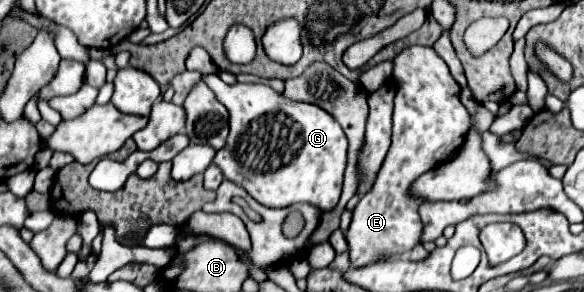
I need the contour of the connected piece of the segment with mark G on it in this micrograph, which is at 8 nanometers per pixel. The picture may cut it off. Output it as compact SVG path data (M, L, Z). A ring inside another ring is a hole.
M206 74L204 80L230 114L230 136L226 140L226 146L214 156L214 164L220 166L224 178L242 186L256 202L268 208L286 208L300 202L318 206L320 210L332 210L336 206L342 192L348 140L340 124L326 110L308 102L292 102L266 84L230 86L216 74Z

